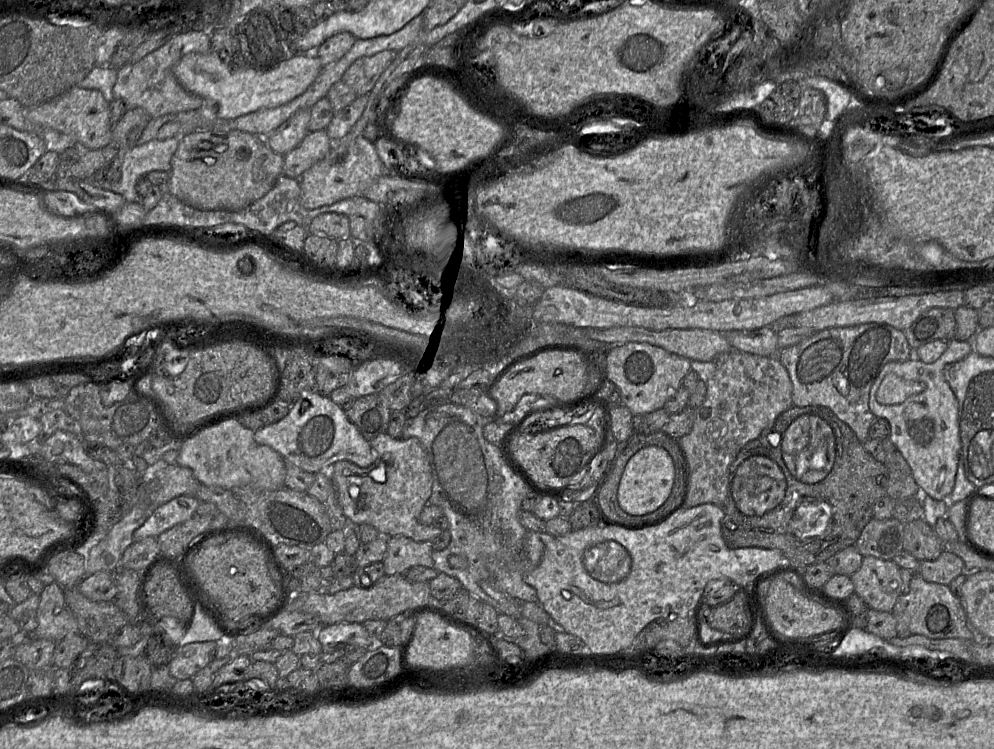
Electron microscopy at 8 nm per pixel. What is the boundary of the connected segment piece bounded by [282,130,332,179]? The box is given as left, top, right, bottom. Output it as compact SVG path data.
M326 130L308 132L303 141L284 155L282 175L300 179L316 162L324 159L332 148L332 140Z

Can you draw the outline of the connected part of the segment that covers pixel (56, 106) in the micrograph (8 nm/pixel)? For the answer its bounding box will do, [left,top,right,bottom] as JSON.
[25,86,113,149]

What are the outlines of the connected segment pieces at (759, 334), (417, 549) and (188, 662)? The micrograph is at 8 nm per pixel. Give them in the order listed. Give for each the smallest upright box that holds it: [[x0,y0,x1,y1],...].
[[720,327,778,356],[382,536,433,576],[168,642,220,679]]

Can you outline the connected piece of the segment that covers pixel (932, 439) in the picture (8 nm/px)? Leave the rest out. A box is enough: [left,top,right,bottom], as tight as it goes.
[870,339,972,500]

